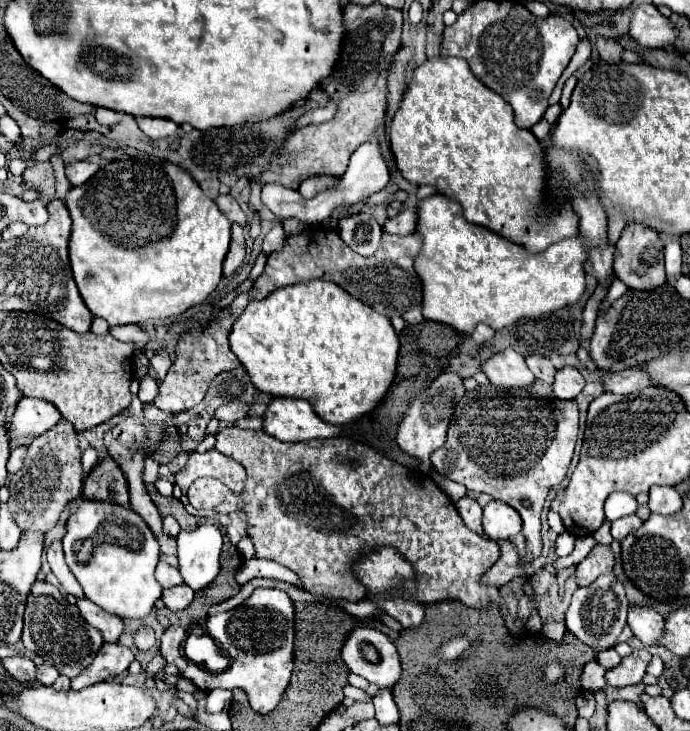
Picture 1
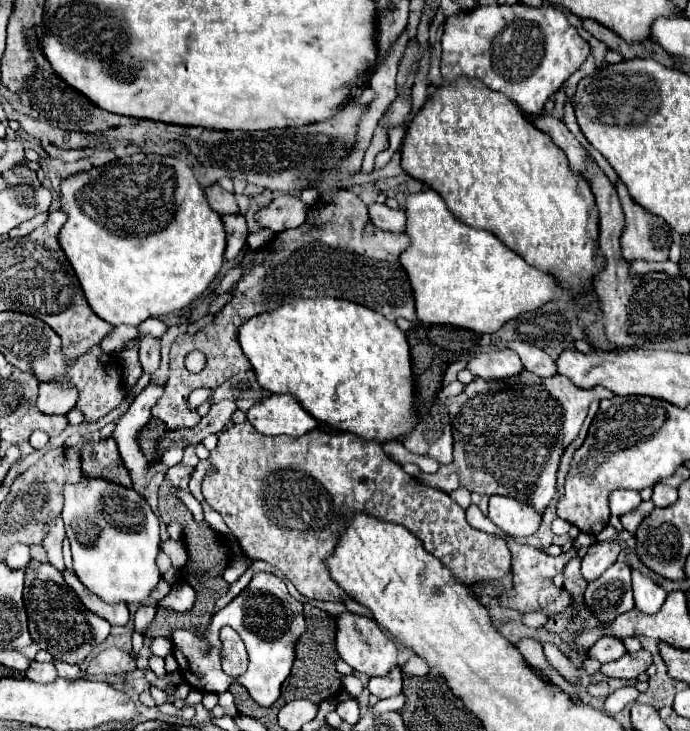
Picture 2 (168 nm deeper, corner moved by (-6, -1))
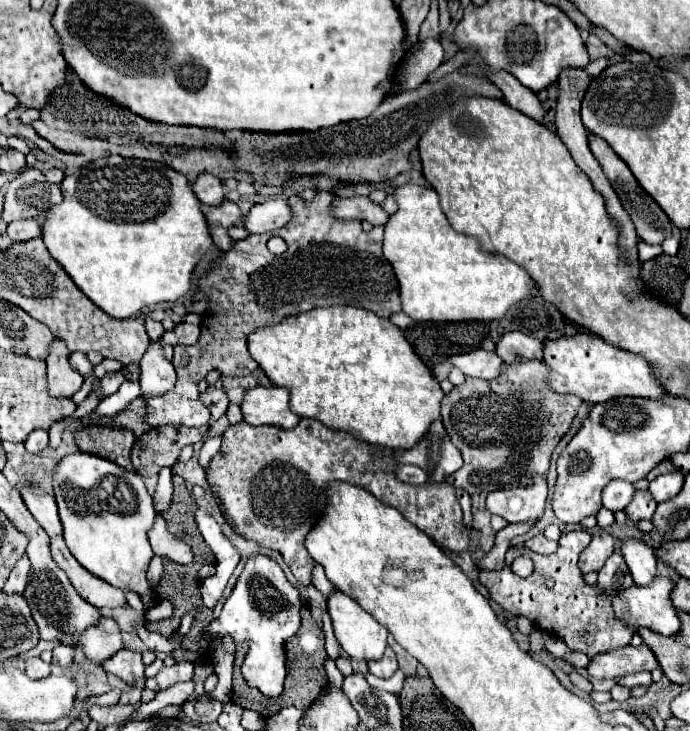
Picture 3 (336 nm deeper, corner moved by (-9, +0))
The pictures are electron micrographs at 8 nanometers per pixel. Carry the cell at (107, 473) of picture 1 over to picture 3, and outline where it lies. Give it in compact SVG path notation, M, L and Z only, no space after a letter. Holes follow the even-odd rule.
M83 425L81 429L75 429L75 443L85 453L105 457L105 459L133 471L129 453L135 443L135 435L129 429Z

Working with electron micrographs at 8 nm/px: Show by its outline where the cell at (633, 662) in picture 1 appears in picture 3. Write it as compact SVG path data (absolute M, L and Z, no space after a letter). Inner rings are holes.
M643 643L639 647L627 645L621 649L607 651L605 655L593 657L587 665L587 673L599 679L613 679L613 677L621 677L627 673L653 671L655 667L659 667L659 663L653 651Z

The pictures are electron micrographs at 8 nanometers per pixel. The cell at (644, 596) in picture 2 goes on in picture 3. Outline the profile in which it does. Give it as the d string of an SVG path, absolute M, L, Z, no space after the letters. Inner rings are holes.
M621 539L619 545L625 563L629 565L629 571L633 575L633 581L637 585L647 585L657 577L655 571L655 551L653 547L649 547L645 541L641 539Z

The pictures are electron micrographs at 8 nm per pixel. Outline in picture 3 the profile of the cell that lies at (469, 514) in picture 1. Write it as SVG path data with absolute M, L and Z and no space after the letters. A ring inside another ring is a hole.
M567 531L559 537L559 547L557 553L553 555L539 555L525 547L521 549L511 547L505 557L507 563L511 563L517 555L529 555L535 563L535 571L527 579L521 579L507 565L501 571L481 571L479 581L489 589L491 599L499 603L505 611L527 617L537 629L547 631L549 635L565 641L569 649L579 649L585 655L595 657L597 653L603 653L607 649L625 647L629 645L635 633L633 627L625 627L621 621L615 619L611 609L611 597L599 591L597 585L587 585L583 573L577 567L579 553L589 545L589 541L591 541L589 531ZM547 577L555 581L553 587L545 585ZM609 613L611 613L611 621L609 621ZM583 631L587 633L587 639L579 637L579 633Z

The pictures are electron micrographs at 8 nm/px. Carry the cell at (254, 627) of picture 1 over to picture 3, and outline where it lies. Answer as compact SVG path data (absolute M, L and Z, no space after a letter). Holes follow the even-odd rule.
M255 553L247 559L233 593L227 597L223 611L207 627L209 635L201 639L201 647L209 651L221 635L231 635L235 643L249 641L241 673L249 687L259 689L267 697L279 697L285 681L285 641L291 639L301 623L299 591L287 581L283 569L267 555Z

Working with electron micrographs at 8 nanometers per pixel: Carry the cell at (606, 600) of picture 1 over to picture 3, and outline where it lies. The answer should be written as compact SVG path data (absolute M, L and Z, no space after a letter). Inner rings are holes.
M613 553L607 559L607 563L603 565L603 569L599 571L599 581L597 581L599 589L613 597L621 589L631 587L631 583L633 583L633 579L631 579L631 573L629 573L629 567L627 567L623 555Z

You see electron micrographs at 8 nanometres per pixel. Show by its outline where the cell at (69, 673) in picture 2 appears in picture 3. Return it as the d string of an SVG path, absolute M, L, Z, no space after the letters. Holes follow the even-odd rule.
M57 645L57 647L53 649L53 663L61 665L61 667L71 667L71 665L73 665L73 653L75 653L73 647Z

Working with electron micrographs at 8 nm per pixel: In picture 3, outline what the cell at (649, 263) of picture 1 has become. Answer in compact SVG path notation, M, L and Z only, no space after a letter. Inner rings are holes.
M589 135L589 147L591 147L591 153L593 157L599 161L603 173L607 175L609 183L615 187L615 193L617 197L621 199L621 205L625 207L625 211L629 213L631 221L635 223L635 229L637 229L637 235L645 241L645 243L651 243L651 245L659 245L667 235L671 235L671 221L669 217L663 213L663 209L655 203L655 199L651 199L649 193L643 191L643 187L637 183L635 175L629 171L629 167L621 161L621 157L607 145L605 139L597 137L597 135Z

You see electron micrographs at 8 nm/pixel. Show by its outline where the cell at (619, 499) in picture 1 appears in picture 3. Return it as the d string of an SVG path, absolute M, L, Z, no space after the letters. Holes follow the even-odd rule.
M613 481L613 483L607 483L605 485L605 491L603 491L603 505L611 511L621 511L629 505L631 497L633 497L635 489L631 483L625 483L625 481Z

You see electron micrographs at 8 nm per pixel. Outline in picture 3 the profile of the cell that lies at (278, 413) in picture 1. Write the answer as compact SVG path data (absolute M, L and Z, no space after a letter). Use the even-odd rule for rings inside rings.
M253 387L245 391L241 415L249 425L293 429L299 423L299 417L289 409L289 391L283 387Z

